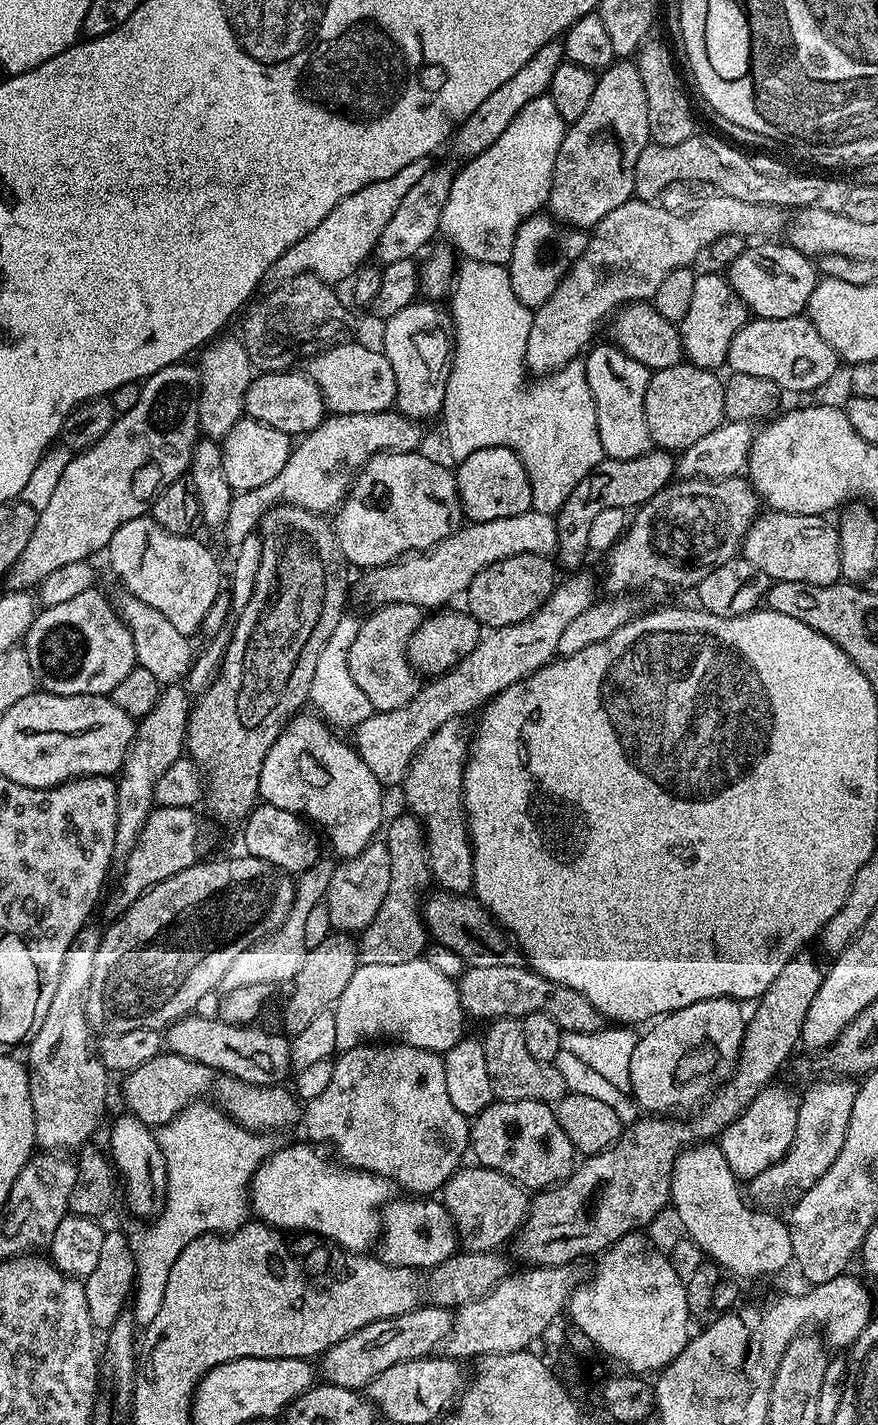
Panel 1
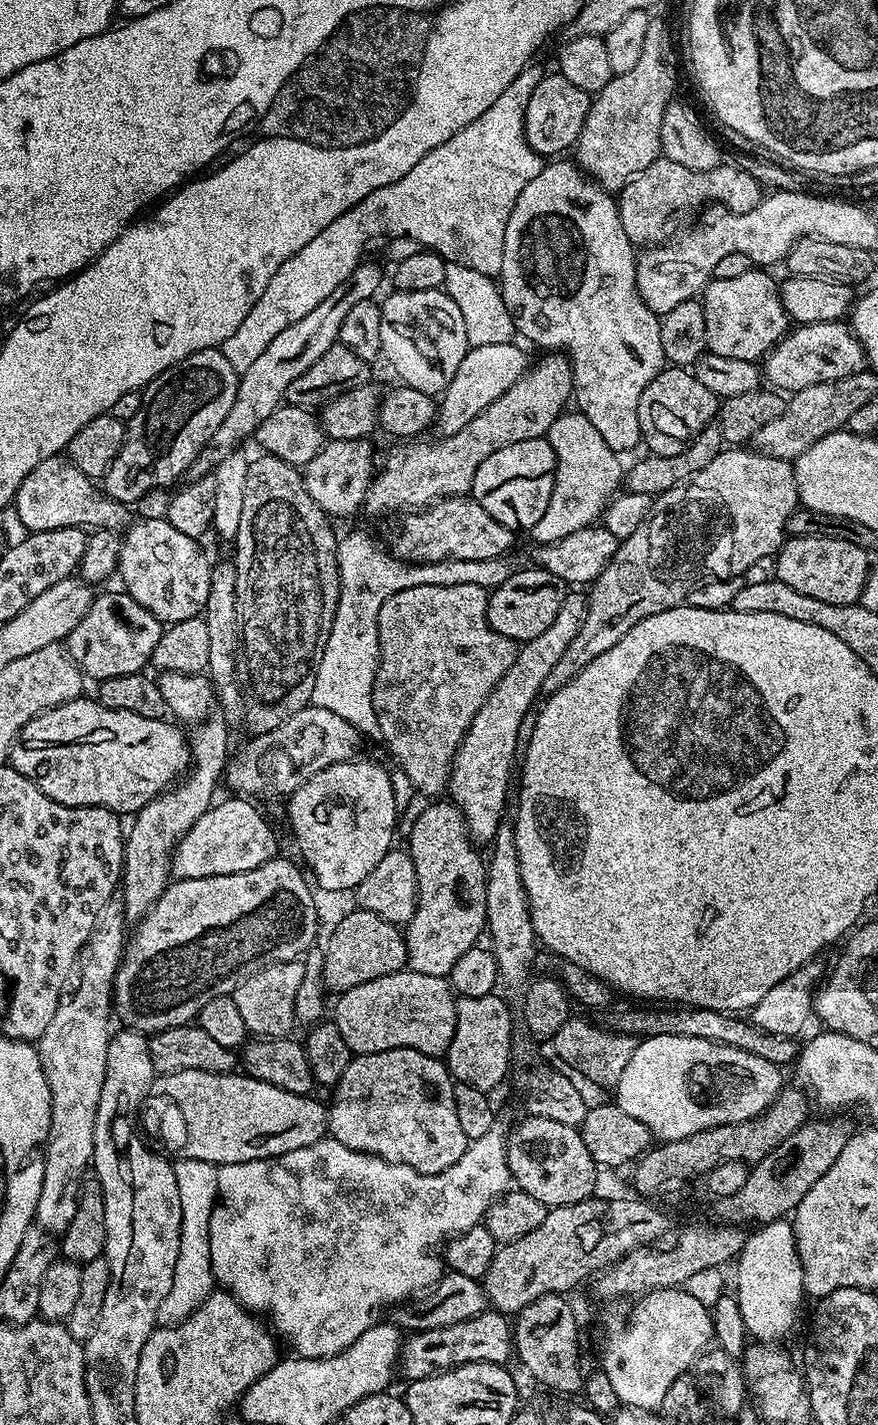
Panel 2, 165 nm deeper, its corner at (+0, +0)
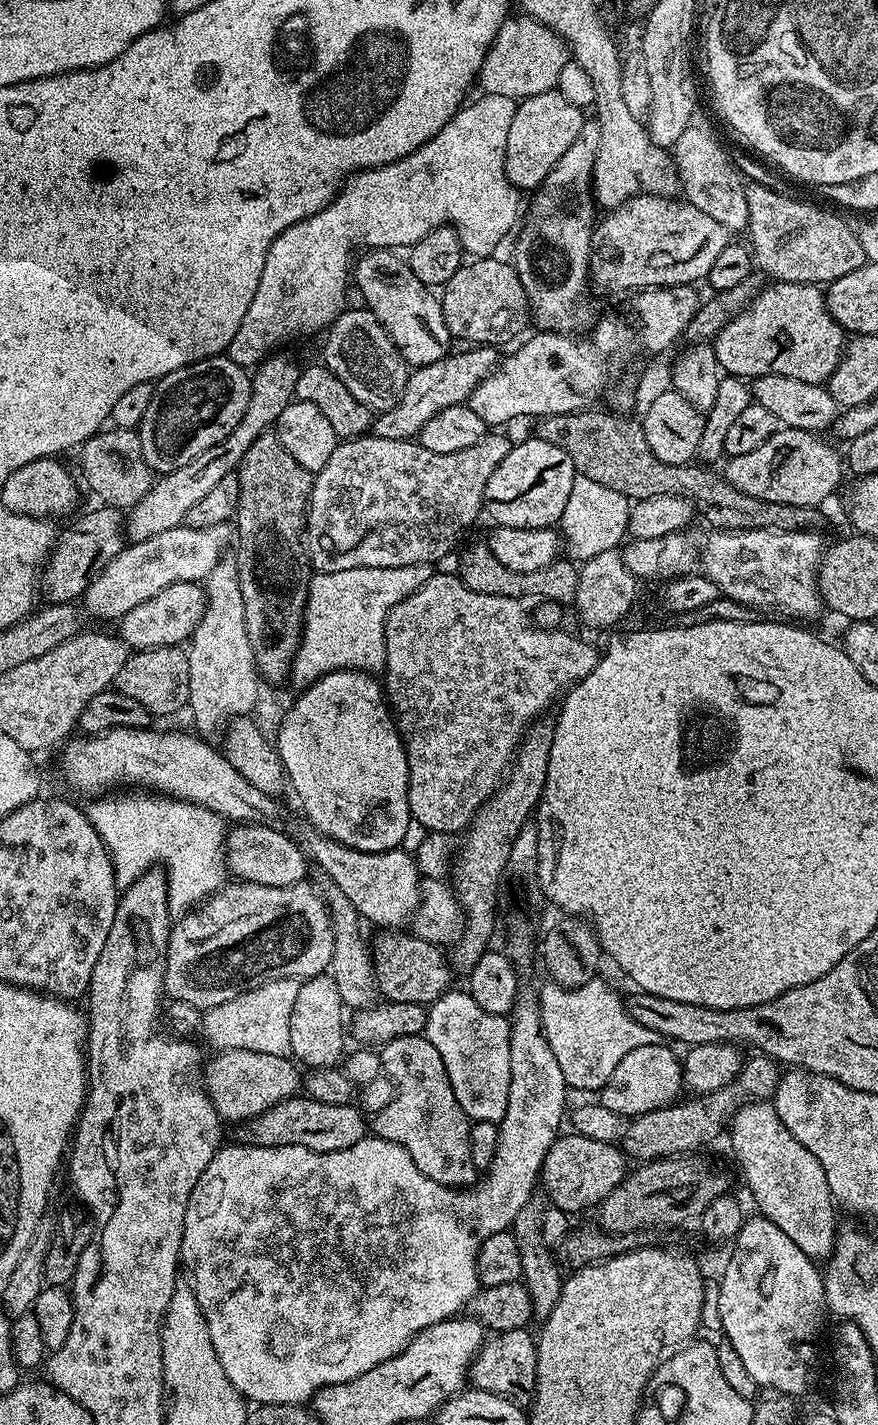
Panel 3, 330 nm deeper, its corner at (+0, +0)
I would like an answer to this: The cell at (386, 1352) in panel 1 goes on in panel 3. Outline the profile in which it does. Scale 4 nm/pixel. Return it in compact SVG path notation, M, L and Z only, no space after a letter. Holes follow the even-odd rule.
M528 1328L522 1330L506 1330L489 1335L468 1368L468 1380L471 1387L481 1388L504 1396L510 1402L521 1406L531 1405L536 1394L536 1340Z

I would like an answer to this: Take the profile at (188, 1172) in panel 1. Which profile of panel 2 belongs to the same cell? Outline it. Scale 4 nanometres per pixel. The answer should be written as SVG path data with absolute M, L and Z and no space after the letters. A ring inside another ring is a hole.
M176 1160L176 1181L178 1182L178 1194L184 1203L182 1214L182 1226L180 1227L180 1245L178 1246L178 1262L174 1266L174 1282L170 1282L170 1294L162 1298L162 1306L158 1306L156 1323L161 1328L168 1328L171 1324L177 1324L185 1320L206 1298L214 1291L214 1277L212 1263L210 1262L210 1218L212 1208L216 1204L216 1170L217 1165L201 1160Z

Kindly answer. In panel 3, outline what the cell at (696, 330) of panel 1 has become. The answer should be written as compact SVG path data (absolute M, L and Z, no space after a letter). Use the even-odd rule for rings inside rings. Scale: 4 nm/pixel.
M772 282L761 287L740 313L714 337L716 357L729 376L786 375L823 385L844 357L846 333L828 309L825 293L814 284Z

